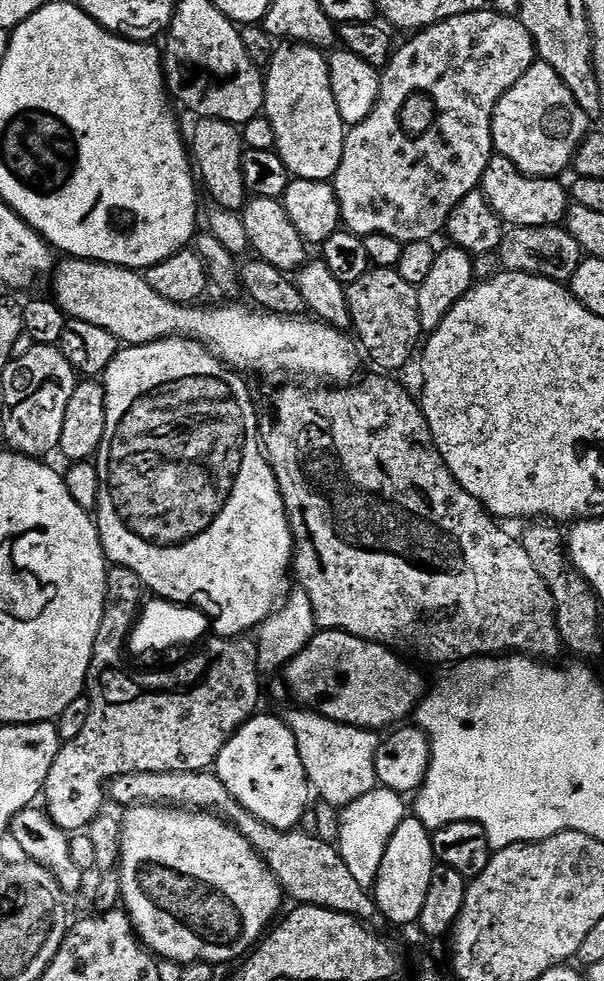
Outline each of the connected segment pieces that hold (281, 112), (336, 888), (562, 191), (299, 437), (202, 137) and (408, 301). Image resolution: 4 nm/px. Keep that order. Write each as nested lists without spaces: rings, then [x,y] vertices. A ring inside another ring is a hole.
[[[280,42],[264,77],[264,110],[274,126],[275,151],[298,180],[331,181],[342,162],[346,125],[330,90],[328,56],[314,45]]]
[[[215,771],[122,774],[110,781],[106,789],[106,796],[111,803],[113,800],[114,803],[121,804],[121,809],[124,810],[135,808],[137,804],[158,804],[161,806],[190,808],[197,812],[213,812],[215,815],[227,820],[232,827],[240,831],[242,836],[246,838],[246,842],[250,842],[250,846],[254,846],[254,850],[262,858],[262,862],[266,862],[266,866],[274,874],[276,881],[280,883],[280,889],[289,901],[296,900],[292,902],[309,908],[325,908],[342,914],[350,914],[355,920],[363,920],[369,926],[375,925],[375,920],[379,921],[381,919],[380,908],[376,904],[375,895],[369,889],[361,886],[354,878],[354,874],[350,874],[346,862],[340,857],[339,847],[335,843],[327,844],[325,841],[320,841],[311,831],[300,832],[301,830],[293,830],[283,832],[258,818],[254,818],[254,814],[250,814],[250,810],[243,808],[226,790],[226,786],[222,786],[222,782],[216,776]]]
[[[496,154],[486,166],[484,177],[480,179],[479,191],[483,192],[489,206],[505,225],[513,228],[560,226],[570,207],[569,189],[565,186],[563,188],[560,182],[559,179],[546,176],[528,176],[520,172],[514,162]]]
[[[384,374],[376,375],[380,376],[372,376],[364,381],[361,379],[351,386],[280,388],[272,396],[268,413],[265,416],[263,413],[258,420],[264,454],[276,475],[292,527],[294,576],[300,579],[300,584],[304,587],[303,595],[314,610],[317,625],[324,630],[336,629],[360,639],[387,645],[400,654],[409,652],[428,664],[452,666],[457,662],[493,654],[523,654],[544,662],[555,661],[555,656],[562,652],[555,600],[548,585],[534,570],[521,541],[504,529],[507,527],[497,523],[484,506],[458,483],[454,474],[450,474],[442,454],[436,448],[417,397],[413,393],[411,396],[396,378],[389,378]]]
[[[200,118],[195,123],[192,136],[190,132],[190,156],[198,169],[203,191],[205,188],[212,195],[210,200],[213,205],[239,213],[250,199],[246,182],[243,181],[242,162],[246,149],[241,129],[225,120]]]
[[[370,267],[368,272],[347,285],[346,289],[351,327],[359,347],[368,351],[369,358],[380,367],[377,369],[396,374],[399,368],[407,366],[416,343],[418,348],[422,340],[422,329],[418,322],[417,285],[406,282],[406,278],[402,278],[395,268]]]

